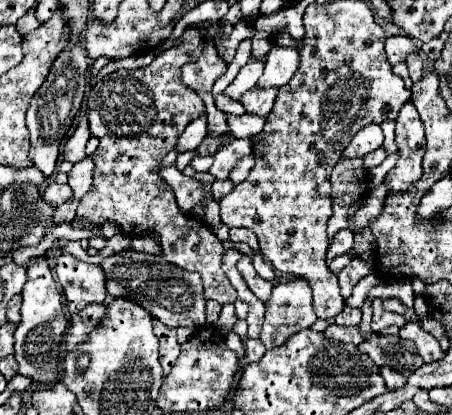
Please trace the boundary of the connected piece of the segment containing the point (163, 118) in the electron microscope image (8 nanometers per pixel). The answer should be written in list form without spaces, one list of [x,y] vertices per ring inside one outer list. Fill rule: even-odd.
[[[186,28],[182,38],[164,52],[158,52],[154,62],[146,68],[136,70],[116,70],[104,76],[92,86],[88,94],[88,124],[90,132],[100,140],[100,146],[92,154],[94,160],[94,184],[90,192],[80,200],[76,210],[76,220],[92,220],[92,224],[102,226],[104,222],[114,222],[126,236],[140,236],[146,232],[158,232],[162,238],[162,248],[166,250],[166,260],[180,266],[182,270],[198,272],[204,284],[204,298],[216,302],[234,302],[236,290],[230,280],[226,280],[220,264],[224,246],[212,232],[212,228],[200,222],[194,214],[182,212],[174,200],[174,192],[160,178],[158,168],[162,168],[162,158],[174,150],[184,128],[204,114],[202,98],[180,80],[180,68],[188,62],[196,62],[204,50],[204,34],[200,28]]]

